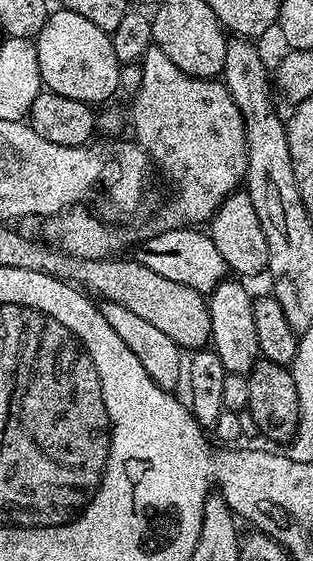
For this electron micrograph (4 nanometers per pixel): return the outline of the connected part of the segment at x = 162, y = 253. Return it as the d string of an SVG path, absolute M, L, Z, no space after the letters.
M191 226L175 227L169 231L156 231L149 239L144 239L136 247L134 258L137 263L146 265L153 273L159 273L170 281L178 281L178 285L190 285L190 289L201 293L210 293L229 274L226 261L222 261L222 253L214 246L211 234L204 235L200 229Z

